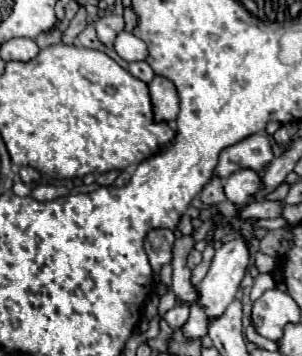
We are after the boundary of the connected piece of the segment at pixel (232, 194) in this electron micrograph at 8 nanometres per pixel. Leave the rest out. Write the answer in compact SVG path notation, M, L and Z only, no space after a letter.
M241 169L239 173L233 173L225 181L225 197L235 205L247 205L259 193L259 185L261 179L257 173L251 173L249 169Z

